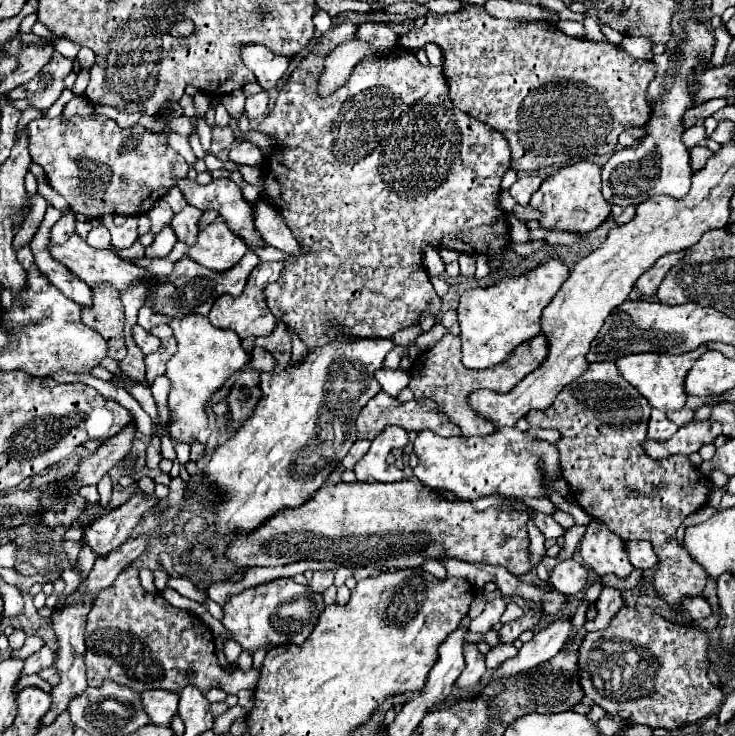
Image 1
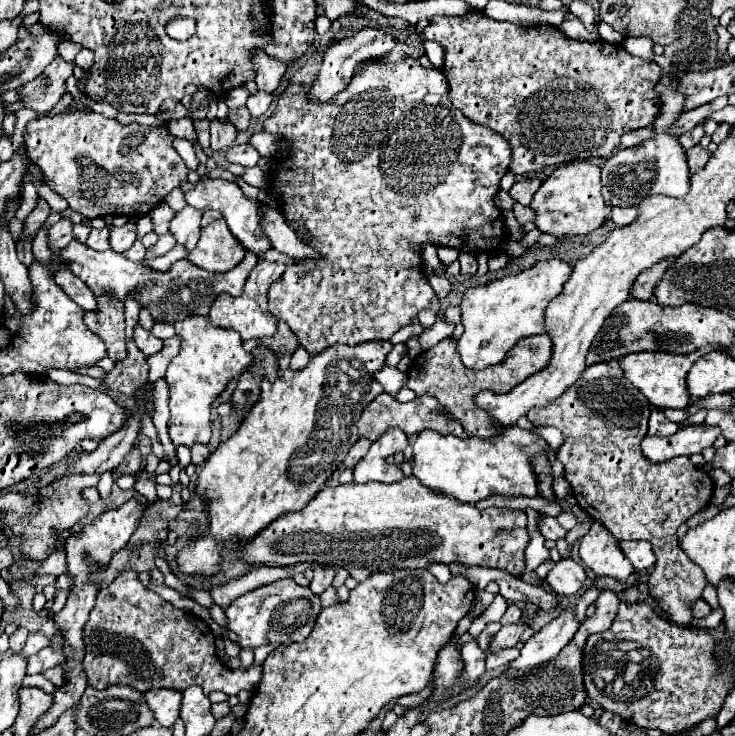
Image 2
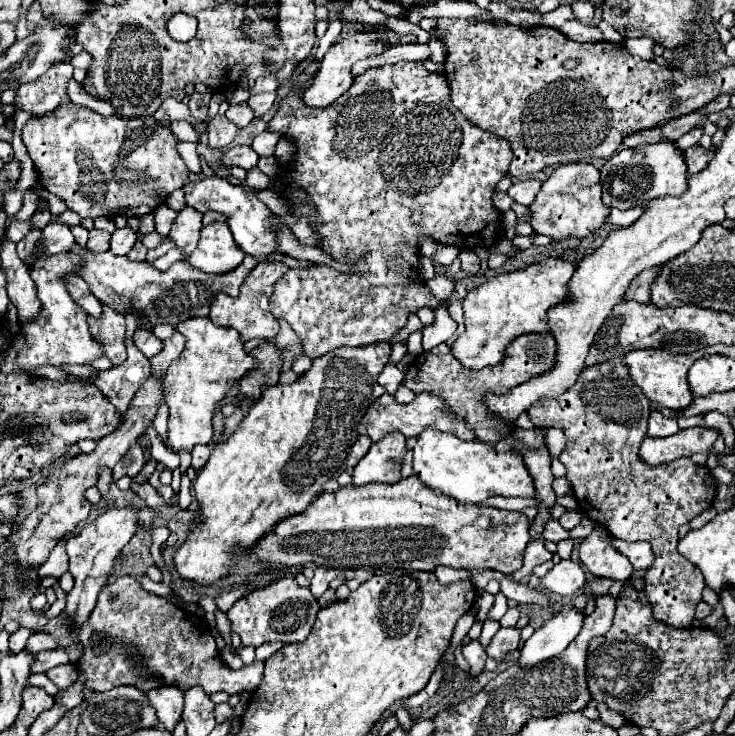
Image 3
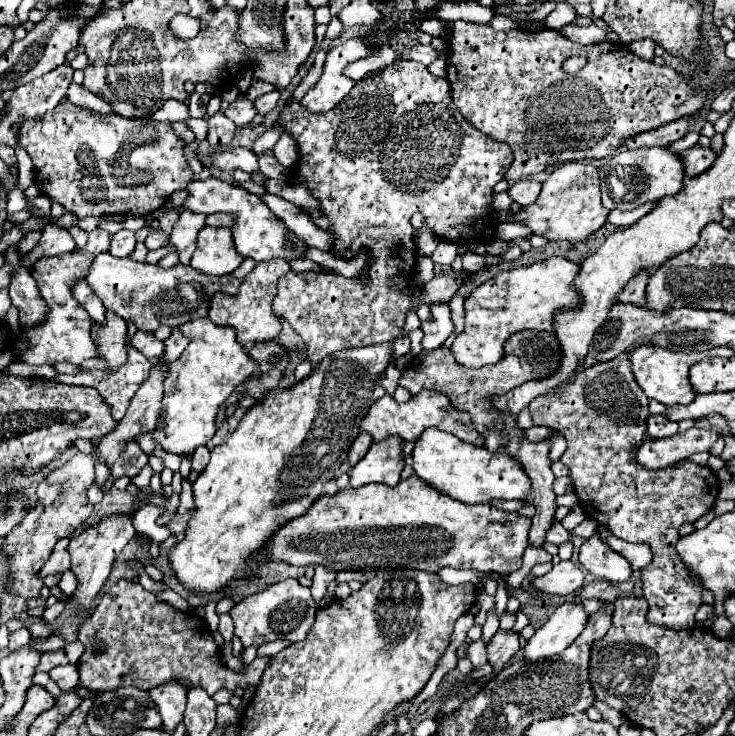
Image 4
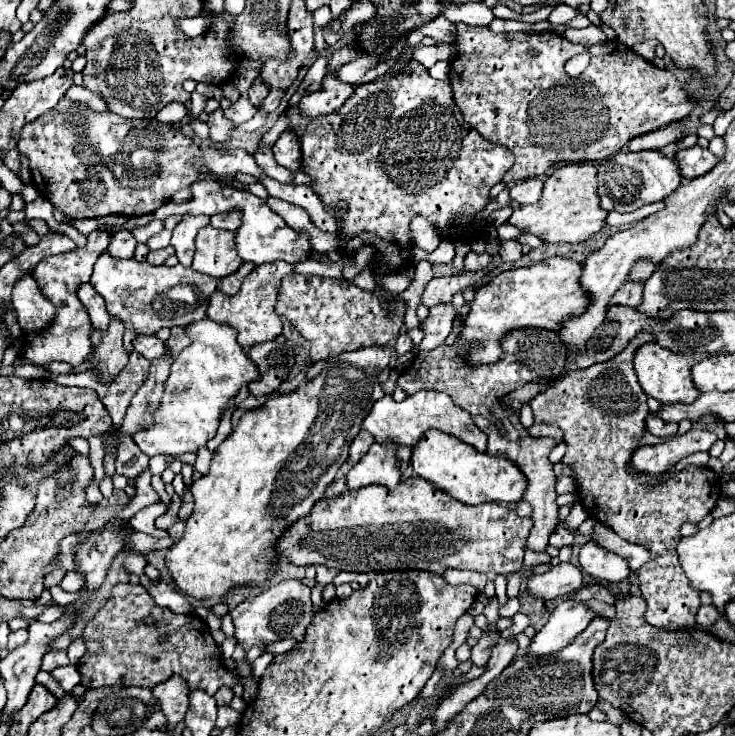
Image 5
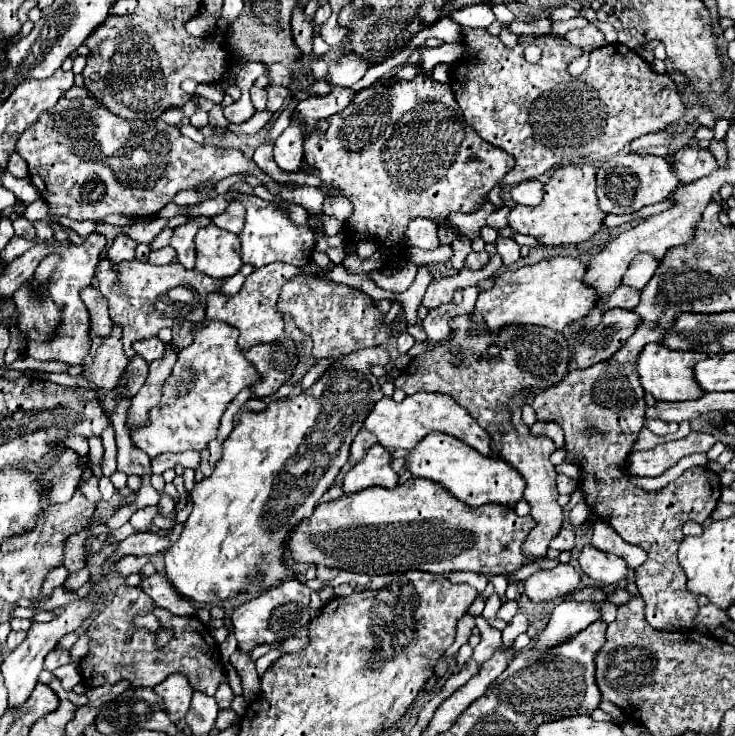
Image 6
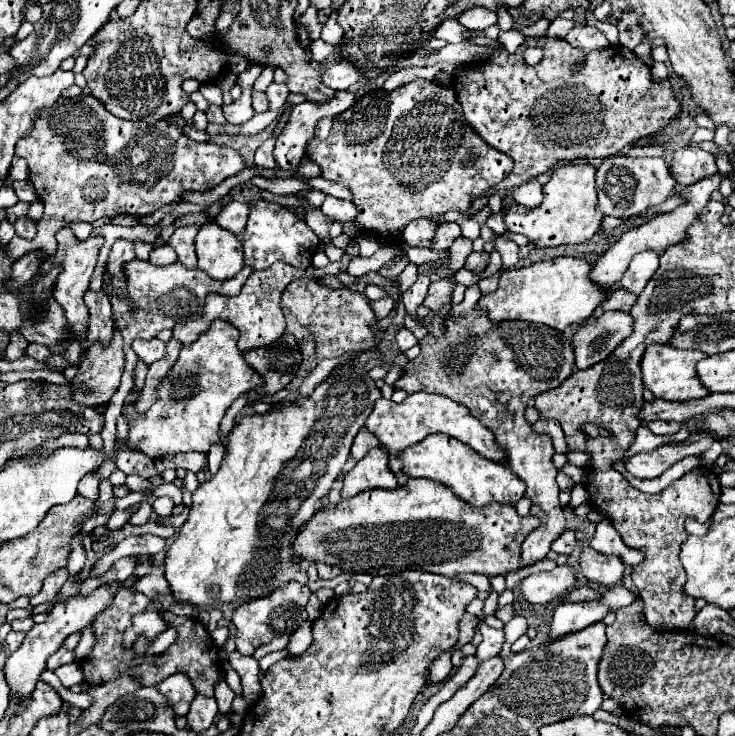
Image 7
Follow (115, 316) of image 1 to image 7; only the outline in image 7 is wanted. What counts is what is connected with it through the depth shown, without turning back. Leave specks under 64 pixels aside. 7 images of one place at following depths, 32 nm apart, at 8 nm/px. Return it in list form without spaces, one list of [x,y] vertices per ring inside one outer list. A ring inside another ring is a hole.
[[[116,328],[110,344],[92,344],[86,358],[80,362],[80,372],[74,378],[76,402],[98,408],[106,404],[120,386],[124,364],[126,358],[122,350],[122,336]]]

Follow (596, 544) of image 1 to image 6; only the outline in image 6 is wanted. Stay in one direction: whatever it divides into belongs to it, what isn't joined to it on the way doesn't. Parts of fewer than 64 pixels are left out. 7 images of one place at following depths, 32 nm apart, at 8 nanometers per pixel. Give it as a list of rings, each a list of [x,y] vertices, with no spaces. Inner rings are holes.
[[[586,544],[582,548],[578,562],[584,574],[588,574],[592,580],[598,580],[602,584],[616,584],[624,580],[628,574],[628,566],[624,564],[624,560],[620,560],[618,556],[600,552],[598,548],[592,548],[592,544]]]

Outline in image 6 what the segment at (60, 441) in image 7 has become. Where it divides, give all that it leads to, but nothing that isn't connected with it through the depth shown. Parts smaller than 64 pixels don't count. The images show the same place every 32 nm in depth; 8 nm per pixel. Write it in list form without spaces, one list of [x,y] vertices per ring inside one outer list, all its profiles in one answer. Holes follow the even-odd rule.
[[[68,436],[60,442],[60,446],[66,446],[66,448],[72,448],[76,452],[88,452],[88,440],[84,436]]]

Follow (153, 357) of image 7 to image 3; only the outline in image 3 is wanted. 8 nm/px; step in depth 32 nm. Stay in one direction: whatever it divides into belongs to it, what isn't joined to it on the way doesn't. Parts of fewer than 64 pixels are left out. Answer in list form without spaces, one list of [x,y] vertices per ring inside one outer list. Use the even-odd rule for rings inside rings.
[[[136,328],[134,344],[146,358],[152,358],[162,350],[162,340],[158,340],[150,330],[144,330],[144,328]]]

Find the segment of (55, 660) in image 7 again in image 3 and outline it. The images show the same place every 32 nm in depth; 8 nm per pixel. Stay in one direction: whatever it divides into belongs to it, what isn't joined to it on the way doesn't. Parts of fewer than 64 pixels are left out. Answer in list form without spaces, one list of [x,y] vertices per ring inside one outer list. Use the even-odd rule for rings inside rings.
[[[56,648],[56,650],[42,650],[42,652],[38,652],[38,656],[36,656],[34,664],[32,664],[32,674],[46,672],[46,670],[58,666],[58,664],[68,664],[68,662],[70,662],[68,654],[64,650],[60,650],[60,648]]]

